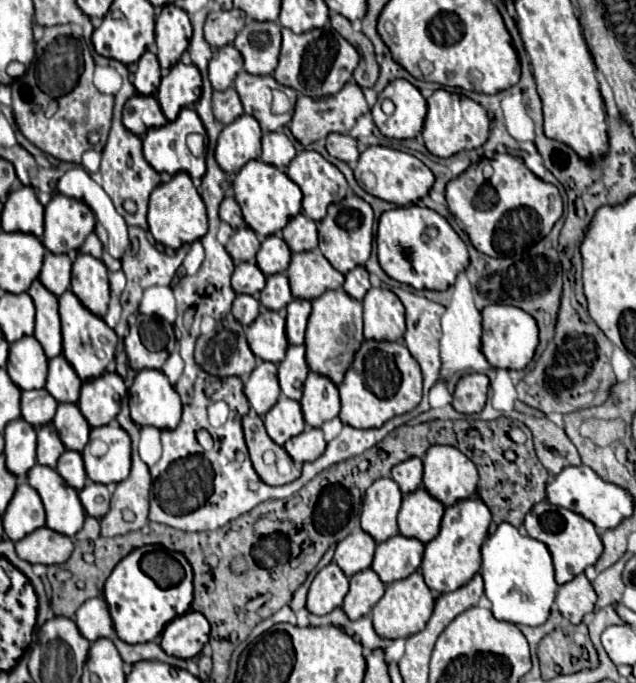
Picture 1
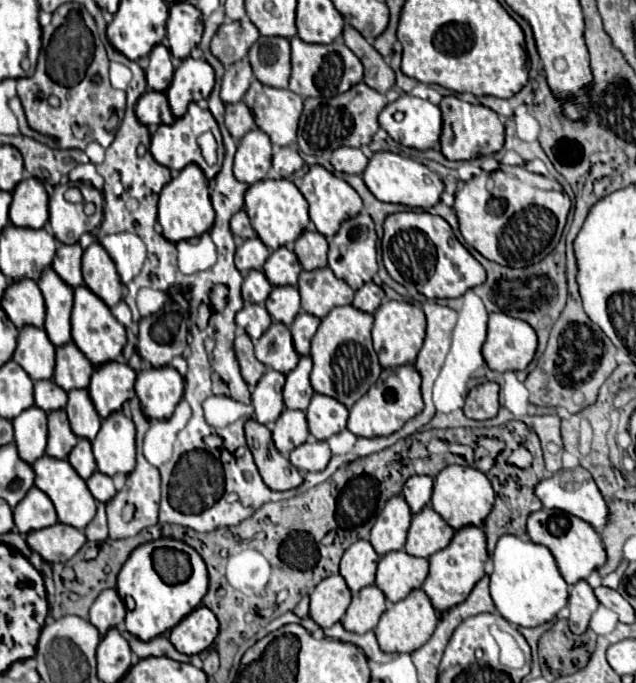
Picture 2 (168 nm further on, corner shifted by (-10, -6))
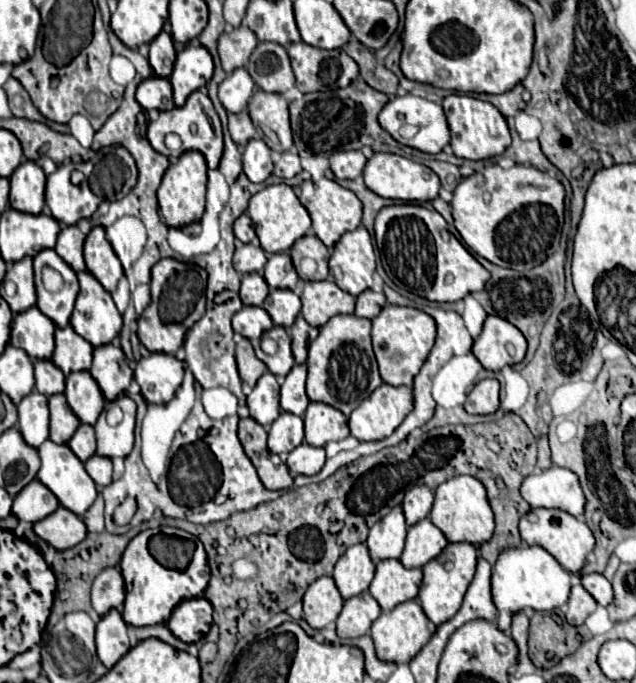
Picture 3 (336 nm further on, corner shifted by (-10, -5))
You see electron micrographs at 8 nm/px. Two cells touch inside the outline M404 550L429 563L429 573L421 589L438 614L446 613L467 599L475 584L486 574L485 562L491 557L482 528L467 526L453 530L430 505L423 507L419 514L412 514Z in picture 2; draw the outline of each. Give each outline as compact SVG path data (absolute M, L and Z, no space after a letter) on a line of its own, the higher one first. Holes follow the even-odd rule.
M427 505L419 514L412 514L404 550L413 557L427 560L437 551L445 549L453 540L455 532Z
M475 526L456 530L453 540L445 549L428 557L426 561L429 563L429 573L421 589L429 597L438 614L446 613L467 599L475 584L486 574L485 562L490 557L484 530Z

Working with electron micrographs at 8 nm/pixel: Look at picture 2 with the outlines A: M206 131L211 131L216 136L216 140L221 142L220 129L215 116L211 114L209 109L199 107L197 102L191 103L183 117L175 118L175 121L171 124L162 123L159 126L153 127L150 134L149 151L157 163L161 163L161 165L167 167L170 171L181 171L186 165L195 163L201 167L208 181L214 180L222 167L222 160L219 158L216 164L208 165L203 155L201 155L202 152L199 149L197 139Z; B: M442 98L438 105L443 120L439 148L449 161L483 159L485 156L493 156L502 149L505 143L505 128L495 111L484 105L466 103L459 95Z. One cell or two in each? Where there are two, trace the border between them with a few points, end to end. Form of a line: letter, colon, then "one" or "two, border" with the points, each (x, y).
A: one
B: one

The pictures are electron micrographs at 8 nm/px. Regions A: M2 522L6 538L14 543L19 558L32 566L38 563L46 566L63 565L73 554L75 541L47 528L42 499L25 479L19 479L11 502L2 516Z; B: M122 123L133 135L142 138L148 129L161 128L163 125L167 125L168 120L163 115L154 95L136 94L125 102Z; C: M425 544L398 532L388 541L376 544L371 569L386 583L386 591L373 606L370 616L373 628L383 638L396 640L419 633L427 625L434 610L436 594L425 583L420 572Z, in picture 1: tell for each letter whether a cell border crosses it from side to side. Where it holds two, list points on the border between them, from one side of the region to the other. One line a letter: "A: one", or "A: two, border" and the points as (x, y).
A: two, border (45, 526), (40, 526), (29, 532), (14, 543)
B: one
C: two, border (419, 570), (414, 570), (403, 578), (386, 584)

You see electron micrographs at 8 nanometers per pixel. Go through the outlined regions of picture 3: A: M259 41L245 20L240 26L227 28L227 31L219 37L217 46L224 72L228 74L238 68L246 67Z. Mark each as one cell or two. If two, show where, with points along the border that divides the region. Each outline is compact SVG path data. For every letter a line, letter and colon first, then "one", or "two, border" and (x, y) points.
A: one

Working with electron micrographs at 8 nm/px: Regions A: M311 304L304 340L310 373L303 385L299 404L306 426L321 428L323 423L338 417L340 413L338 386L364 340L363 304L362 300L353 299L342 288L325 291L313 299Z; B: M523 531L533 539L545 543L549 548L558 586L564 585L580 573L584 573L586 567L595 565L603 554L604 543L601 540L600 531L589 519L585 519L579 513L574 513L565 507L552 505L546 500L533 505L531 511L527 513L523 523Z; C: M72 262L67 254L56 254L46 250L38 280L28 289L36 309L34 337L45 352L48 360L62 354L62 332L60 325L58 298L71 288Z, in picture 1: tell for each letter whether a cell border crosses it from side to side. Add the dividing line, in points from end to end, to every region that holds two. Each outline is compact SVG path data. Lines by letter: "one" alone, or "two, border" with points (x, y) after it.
A: two, border (310, 371), (313, 370), (324, 374), (337, 386)
B: one
C: two, border (38, 279), (48, 289), (58, 297)

